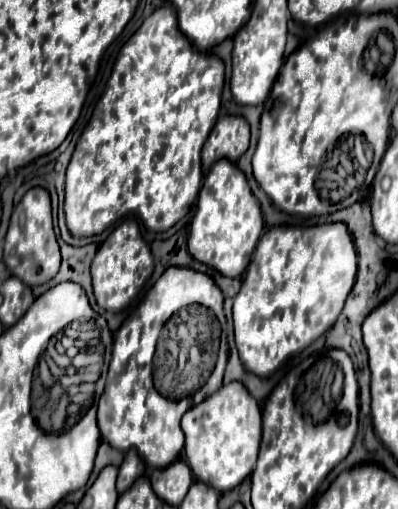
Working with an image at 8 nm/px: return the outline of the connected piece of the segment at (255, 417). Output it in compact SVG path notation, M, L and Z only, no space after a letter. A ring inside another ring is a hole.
M241 383L223 385L203 403L191 407L181 419L181 429L185 433L187 463L205 485L225 493L253 473L261 443L261 409Z

